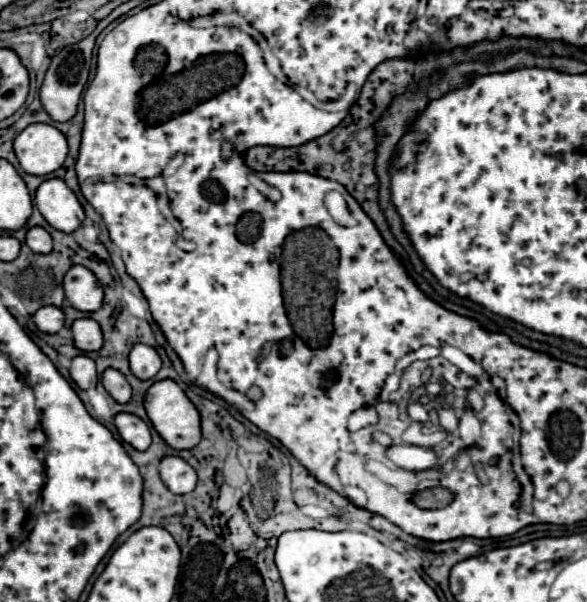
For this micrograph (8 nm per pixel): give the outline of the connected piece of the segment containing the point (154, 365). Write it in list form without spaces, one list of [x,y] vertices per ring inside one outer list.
[[[135,345],[129,355],[131,371],[139,379],[151,379],[161,369],[161,357],[151,345]]]

